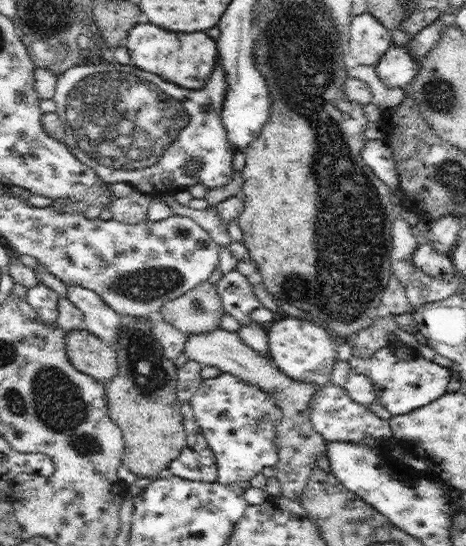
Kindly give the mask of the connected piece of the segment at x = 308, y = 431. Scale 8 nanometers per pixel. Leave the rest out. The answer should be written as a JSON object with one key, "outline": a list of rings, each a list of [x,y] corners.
{"outline":[[[222,327],[215,328],[212,332],[188,334],[182,354],[202,365],[214,366],[217,372],[228,372],[240,380],[259,386],[274,399],[276,406],[280,406],[282,422],[275,436],[278,462],[273,466],[273,470],[282,485],[279,497],[298,499],[306,488],[310,473],[317,467],[317,458],[327,456],[328,442],[315,431],[310,422],[310,401],[320,386],[290,378],[274,364],[274,361],[256,354],[250,346],[246,346],[238,334],[238,331],[232,332]]]}

